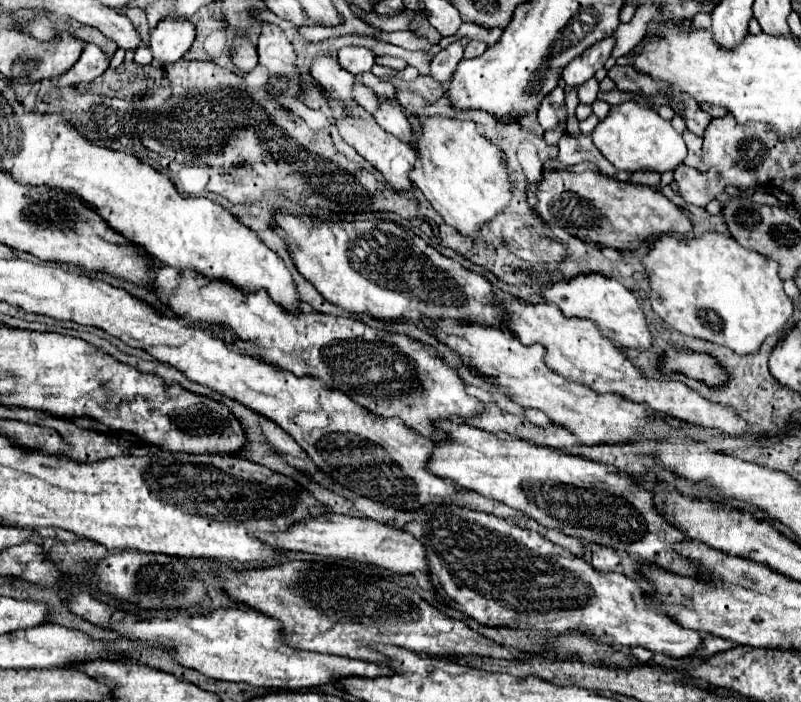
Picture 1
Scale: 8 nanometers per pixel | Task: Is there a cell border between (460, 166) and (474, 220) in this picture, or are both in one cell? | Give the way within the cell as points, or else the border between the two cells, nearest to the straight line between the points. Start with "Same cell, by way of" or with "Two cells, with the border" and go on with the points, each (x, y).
Same cell, by way of (472, 218)

